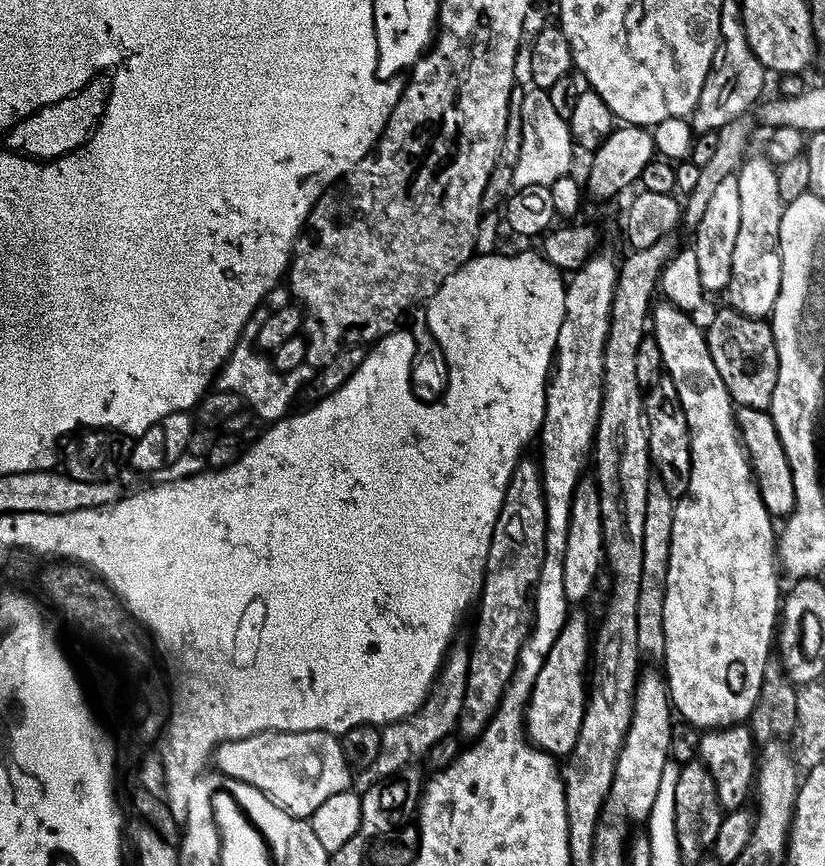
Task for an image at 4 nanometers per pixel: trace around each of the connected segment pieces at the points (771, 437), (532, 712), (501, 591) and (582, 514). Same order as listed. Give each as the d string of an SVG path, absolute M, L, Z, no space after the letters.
M762 408L735 409L736 430L744 451L748 454L748 467L756 489L766 506L769 516L787 518L796 511L796 478L790 462L786 458L786 450L782 450L782 442L778 438L778 430L772 421L771 411Z
M576 610L569 611L568 620L562 626L550 654L542 662L542 670L534 678L528 707L524 710L526 735L537 748L551 752L557 758L567 757L578 742L578 730L582 730L582 718L586 703L586 673L590 668L590 645L594 636L588 633L588 620Z
M517 463L512 472L512 481L502 502L502 510L496 519L496 525L490 538L490 550L484 557L485 589L492 588L492 592L481 591L478 596L476 612L476 629L472 632L468 650L468 673L464 697L460 699L460 714L458 717L459 735L465 736L465 741L471 742L484 732L484 727L492 720L492 715L498 710L500 700L504 696L512 676L516 672L516 663L520 657L522 646L532 628L534 615L534 593L538 574L542 570L542 562L546 554L546 506L544 505L544 482L542 472L535 463Z
M581 475L572 495L570 526L566 530L566 554L562 558L562 587L569 602L586 599L600 576L600 563L604 560L604 504L600 501L600 495L602 489L595 475Z

